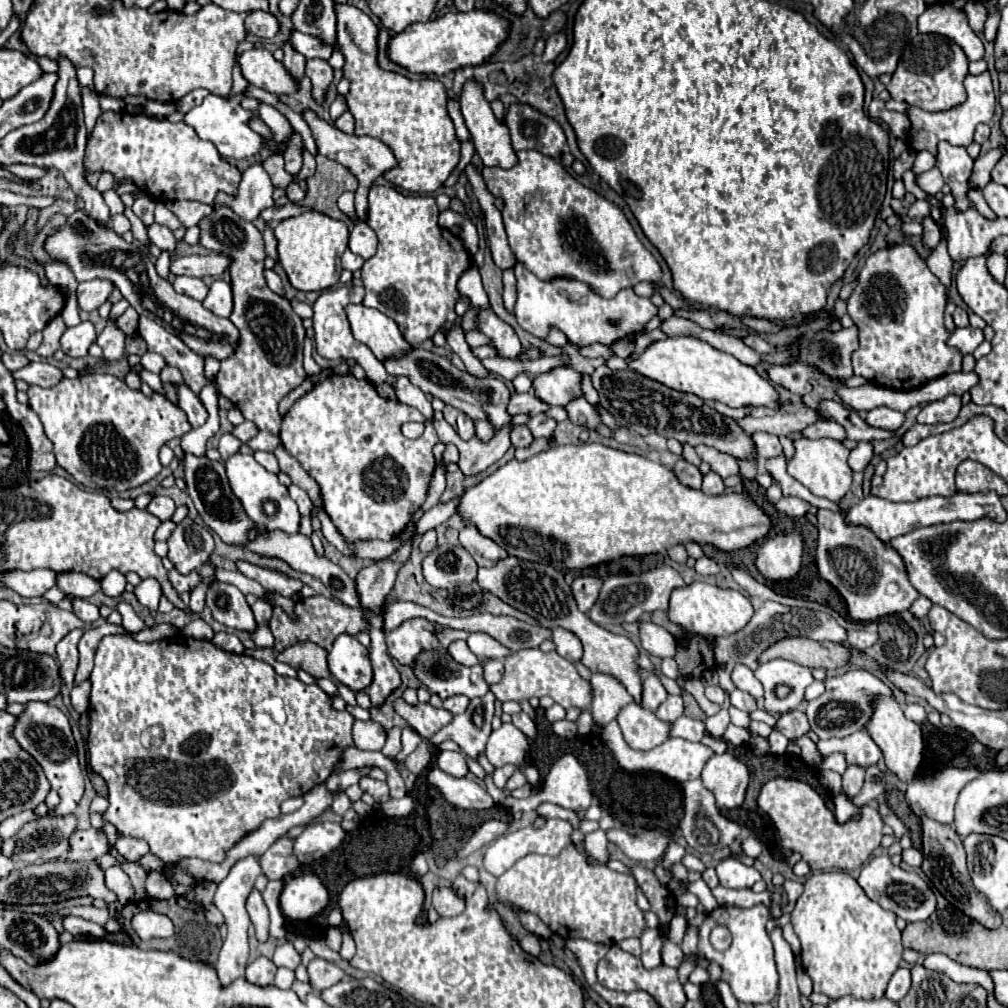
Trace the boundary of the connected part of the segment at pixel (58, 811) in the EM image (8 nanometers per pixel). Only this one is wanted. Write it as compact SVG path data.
M32 701L26 705L26 709L18 715L16 727L14 727L14 737L20 743L20 747L24 747L44 769L50 785L54 787L54 791L60 795L60 803L52 809L54 817L66 817L68 813L72 813L76 809L76 805L82 799L84 793L84 777L78 765L78 755L76 755L76 741L72 737L70 731L70 723L68 717L42 701Z

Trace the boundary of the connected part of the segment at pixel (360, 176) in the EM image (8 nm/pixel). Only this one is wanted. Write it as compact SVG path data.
M306 111L306 113L304 113L304 119L306 119L306 123L308 123L310 129L312 129L312 135L314 135L316 145L318 145L318 153L320 153L320 155L326 155L328 159L338 161L340 165L344 165L344 167L358 179L358 189L356 189L356 215L360 215L360 219L364 221L366 215L368 215L368 189L370 189L372 183L374 183L378 177L382 177L386 171L398 167L398 161L396 161L394 153L392 153L390 147L384 145L380 139L346 135L346 133L334 129L330 123L318 119L312 111Z

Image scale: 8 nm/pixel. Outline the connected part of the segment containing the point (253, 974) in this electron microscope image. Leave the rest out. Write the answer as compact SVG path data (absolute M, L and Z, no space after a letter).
M258 957L246 967L246 981L252 985L268 987L274 981L274 973L276 973L276 965L266 957Z

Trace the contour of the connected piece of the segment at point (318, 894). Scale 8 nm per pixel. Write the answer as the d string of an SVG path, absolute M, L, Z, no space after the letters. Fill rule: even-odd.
M308 873L294 877L280 895L280 908L285 917L293 919L293 914L309 918L324 911L328 905L328 889L322 881Z

